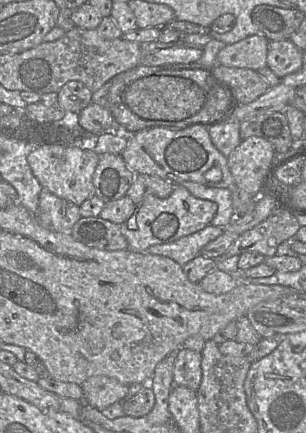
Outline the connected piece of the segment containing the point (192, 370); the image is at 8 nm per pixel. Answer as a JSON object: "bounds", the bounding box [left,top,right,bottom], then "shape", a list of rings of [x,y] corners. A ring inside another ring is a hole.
{"bounds":[173,348,202,391],"shape":[[[180,348],[173,367],[174,385],[196,391],[202,379],[202,355],[191,349]]]}

